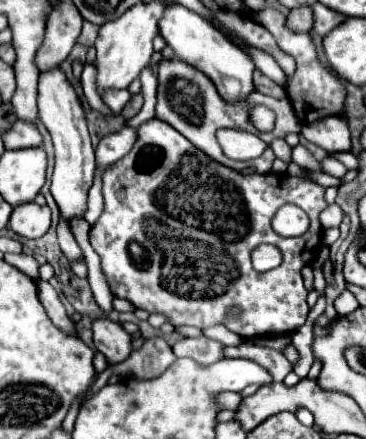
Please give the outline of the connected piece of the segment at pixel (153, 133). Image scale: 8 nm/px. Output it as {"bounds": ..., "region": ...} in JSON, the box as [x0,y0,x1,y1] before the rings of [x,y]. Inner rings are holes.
{"bounds":[90,118,328,340],"region":[[[152,118],[138,128],[138,140],[136,140],[134,148],[124,158],[120,158],[114,166],[104,170],[104,174],[102,174],[104,212],[98,218],[98,222],[94,224],[94,228],[90,230],[90,244],[102,260],[102,270],[106,274],[110,290],[116,298],[130,300],[134,304],[134,308],[148,310],[150,314],[154,314],[154,312],[166,314],[174,326],[188,324],[188,326],[196,326],[196,328],[204,330],[214,324],[224,324],[228,330],[236,332],[238,336],[242,336],[246,340],[262,338],[262,336],[278,336],[278,334],[290,336],[306,322],[306,316],[310,312],[310,308],[306,304],[308,292],[304,288],[300,270],[306,264],[312,264],[316,260],[316,254],[322,244],[322,226],[318,222],[318,216],[324,210],[324,206],[328,206],[324,200],[324,188],[310,180],[294,178],[290,174],[242,176],[222,164],[216,164],[216,162],[214,162],[214,168],[210,166],[212,162],[208,162],[208,166],[206,166],[206,160],[210,160],[210,158],[200,156],[198,148],[190,140],[186,140],[180,132],[176,132],[170,124],[166,124],[158,118]],[[288,202],[300,206],[310,218],[310,228],[304,236],[282,238],[270,226],[276,210]],[[310,236],[314,236],[312,246],[308,242]],[[156,240],[160,240],[164,258],[154,248],[154,246],[158,246]],[[186,242],[190,242],[192,248],[186,248]],[[260,244],[274,244],[282,250],[282,256],[284,256],[284,260],[278,268],[262,272],[262,274],[256,272],[250,262],[250,252]],[[232,306],[238,306],[242,312],[238,316],[228,314],[228,310]]]}

